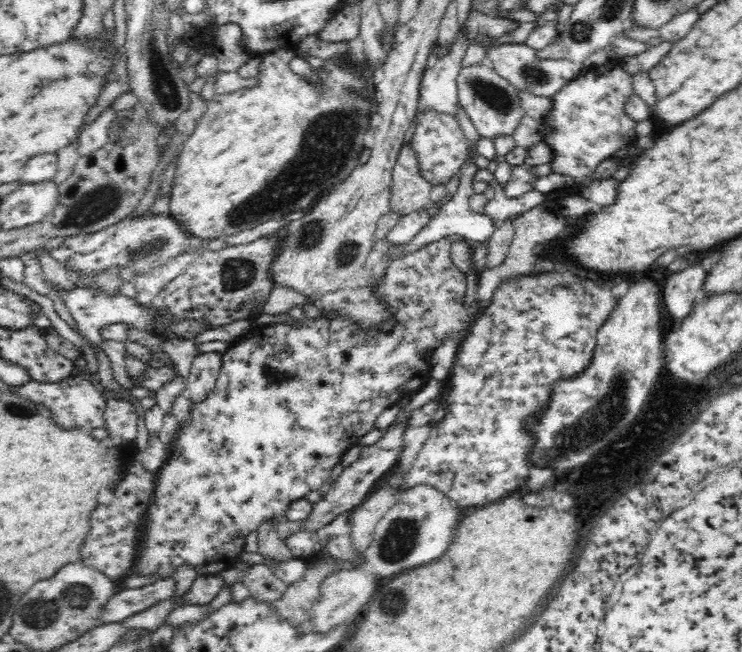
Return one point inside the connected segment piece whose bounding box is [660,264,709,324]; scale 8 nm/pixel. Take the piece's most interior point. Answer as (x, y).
(681, 291)

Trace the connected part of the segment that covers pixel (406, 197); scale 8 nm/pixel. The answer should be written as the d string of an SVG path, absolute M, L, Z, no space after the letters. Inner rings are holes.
M408 140L398 154L391 182L391 210L400 215L422 209L431 203L432 185L420 174L416 153Z

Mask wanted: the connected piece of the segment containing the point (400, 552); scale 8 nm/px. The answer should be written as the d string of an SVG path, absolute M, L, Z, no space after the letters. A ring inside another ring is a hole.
M416 485L404 490L397 502L376 524L370 546L364 552L365 565L382 579L412 566L432 562L444 554L452 542L452 530L460 520L460 506L430 485Z

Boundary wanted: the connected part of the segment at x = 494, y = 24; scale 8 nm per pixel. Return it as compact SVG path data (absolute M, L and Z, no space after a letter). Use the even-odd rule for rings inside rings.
M472 10L465 26L467 26L467 32L460 35L466 37L468 44L472 44L476 43L477 38L482 35L490 38L506 36L506 34L514 32L518 28L518 23L517 21L510 21L510 19L496 17L494 14Z

